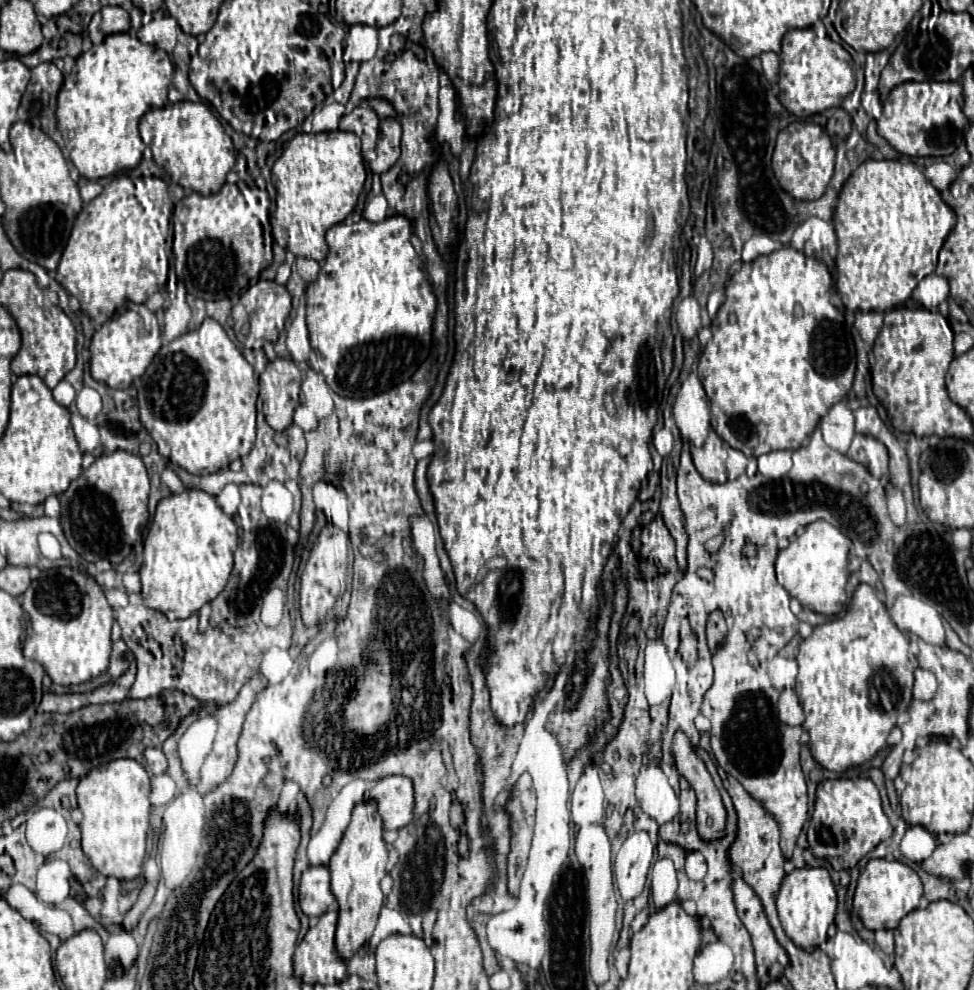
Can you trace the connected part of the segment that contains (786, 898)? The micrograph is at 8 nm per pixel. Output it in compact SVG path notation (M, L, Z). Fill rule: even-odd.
M802 867L802 869L794 869L792 873L786 873L782 879L778 897L776 897L776 905L778 905L778 915L782 921L782 927L794 943L798 943L800 947L820 945L826 939L826 931L834 923L834 915L836 915L836 889L834 889L834 883L832 883L828 871L824 867Z

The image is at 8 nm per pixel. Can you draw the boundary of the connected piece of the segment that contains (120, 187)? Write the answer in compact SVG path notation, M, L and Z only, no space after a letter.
M118 175L112 179L110 185L104 187L104 191L90 203L82 207L82 211L76 217L74 229L70 233L68 245L62 253L62 259L56 269L56 281L80 301L82 311L94 321L104 323L112 317L112 313L124 305L126 301L132 303L144 303L152 293L160 291L166 285L169 271L169 256L172 252L173 230L170 219L174 208L171 196L184 197L182 187L170 184L162 179L150 176L141 177L133 181L127 175Z

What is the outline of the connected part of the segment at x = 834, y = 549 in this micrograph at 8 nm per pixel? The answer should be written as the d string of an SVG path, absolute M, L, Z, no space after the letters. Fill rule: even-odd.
M816 521L810 523L808 527L803 530L803 533L798 534L798 530L792 537L780 537L778 539L778 559L776 559L776 577L778 583L790 593L790 597L796 597L800 601L800 605L804 609L822 613L822 615L838 615L846 603L846 581L848 581L848 551L852 547L852 541L834 525L830 525L828 521Z

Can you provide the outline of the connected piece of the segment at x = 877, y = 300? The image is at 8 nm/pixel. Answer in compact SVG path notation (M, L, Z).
M866 159L858 169L848 177L838 209L835 209L833 225L838 237L838 257L836 257L836 287L840 297L850 311L886 311L894 305L906 301L914 287L933 273L938 254L944 239L954 229L954 211L942 201L940 193L924 177L924 171L918 169L912 161L899 159Z

